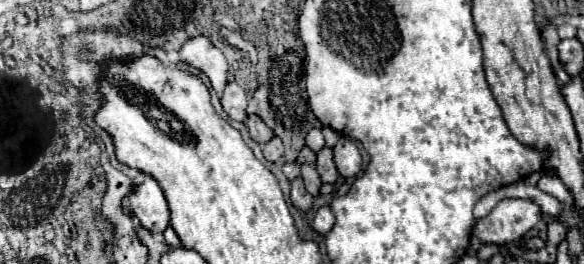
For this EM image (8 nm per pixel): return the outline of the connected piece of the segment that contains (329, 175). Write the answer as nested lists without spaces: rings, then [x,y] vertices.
[[[325,146],[321,152],[317,152],[315,168],[317,168],[323,182],[333,184],[337,180],[337,168],[335,168],[335,162],[333,162],[333,150],[331,148]]]

